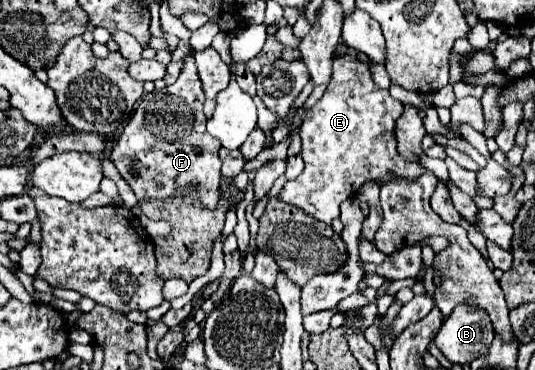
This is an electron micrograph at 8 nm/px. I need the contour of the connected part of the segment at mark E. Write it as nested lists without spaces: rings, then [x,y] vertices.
[[[336,56],[332,62],[332,78],[324,92],[324,96],[308,110],[304,124],[300,128],[302,136],[302,160],[304,160],[304,172],[296,180],[288,180],[284,188],[280,190],[282,202],[288,202],[292,206],[302,208],[306,214],[314,216],[320,222],[332,224],[334,218],[340,216],[340,204],[348,200],[350,196],[358,194],[360,186],[364,182],[376,182],[378,186],[388,182],[388,176],[394,174],[396,178],[404,178],[408,182],[414,182],[420,178],[420,174],[426,172],[418,162],[408,162],[402,158],[396,150],[396,120],[402,116],[404,106],[394,100],[388,90],[378,88],[370,78],[370,68],[360,62],[356,56]]]

